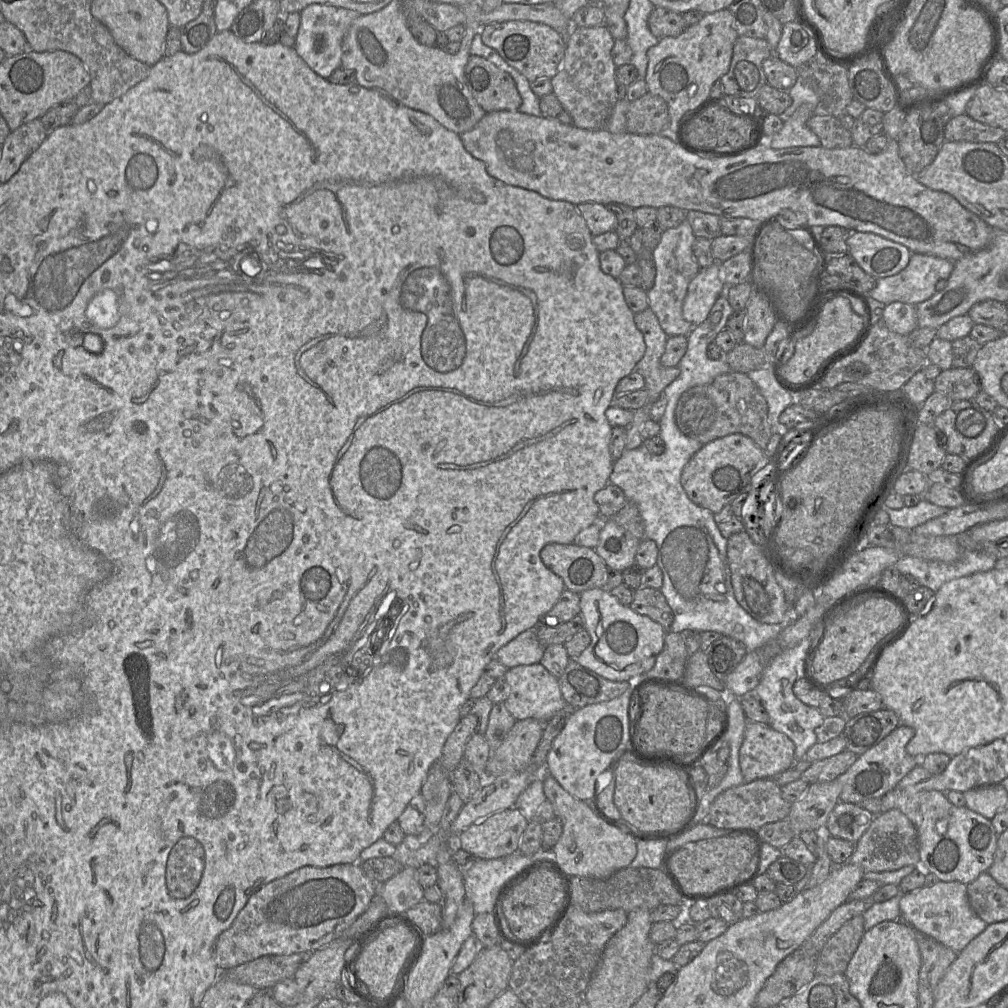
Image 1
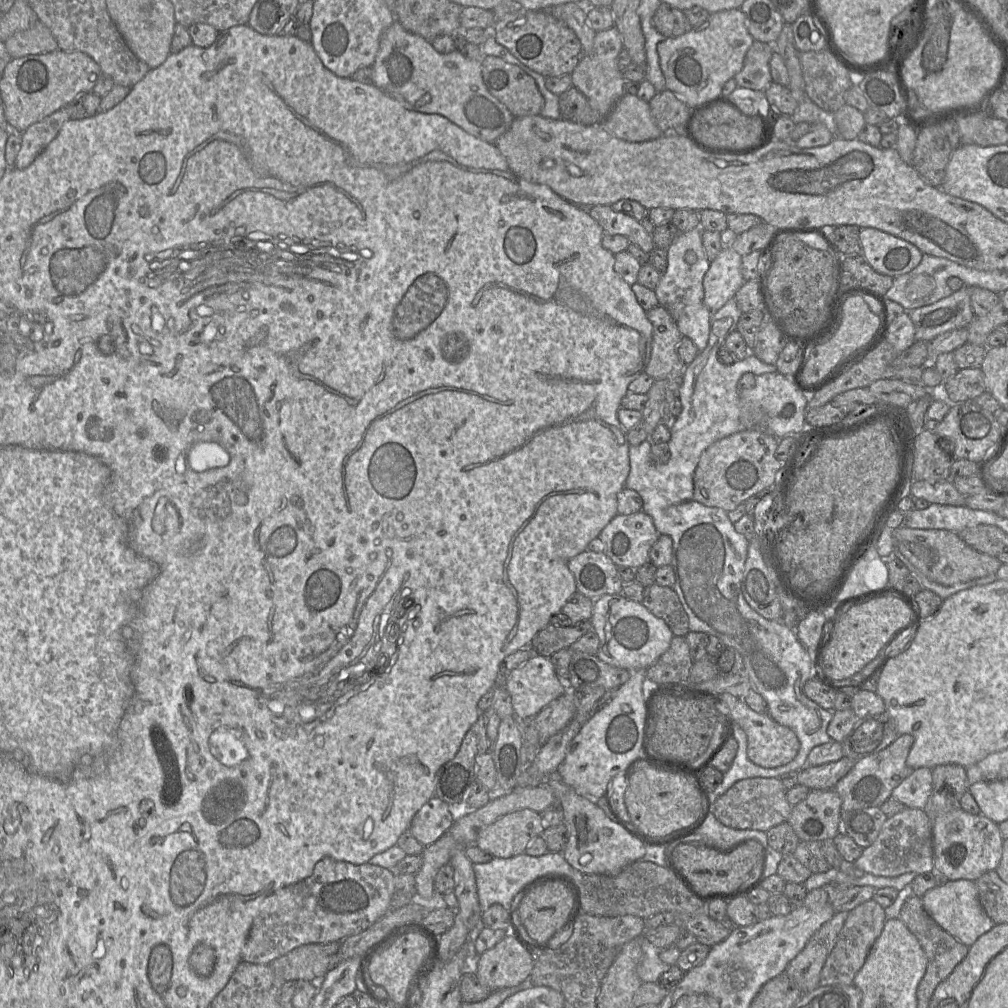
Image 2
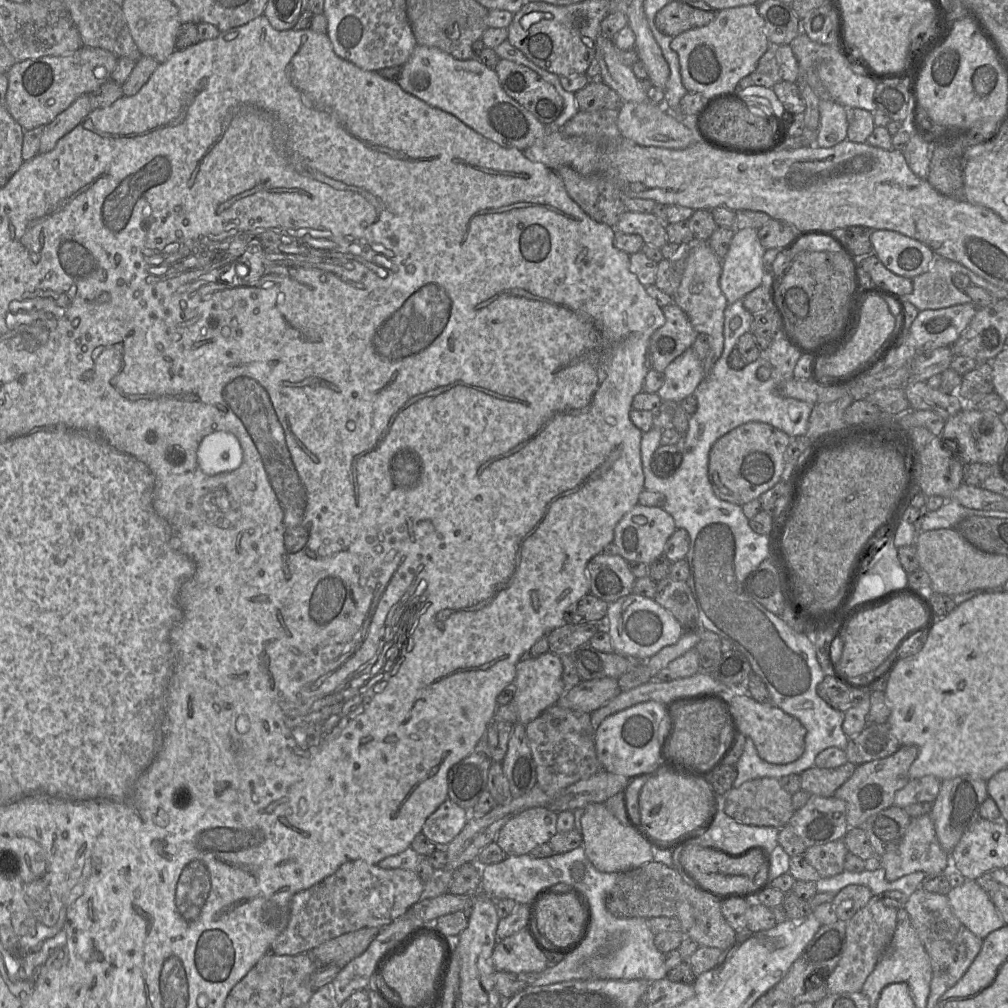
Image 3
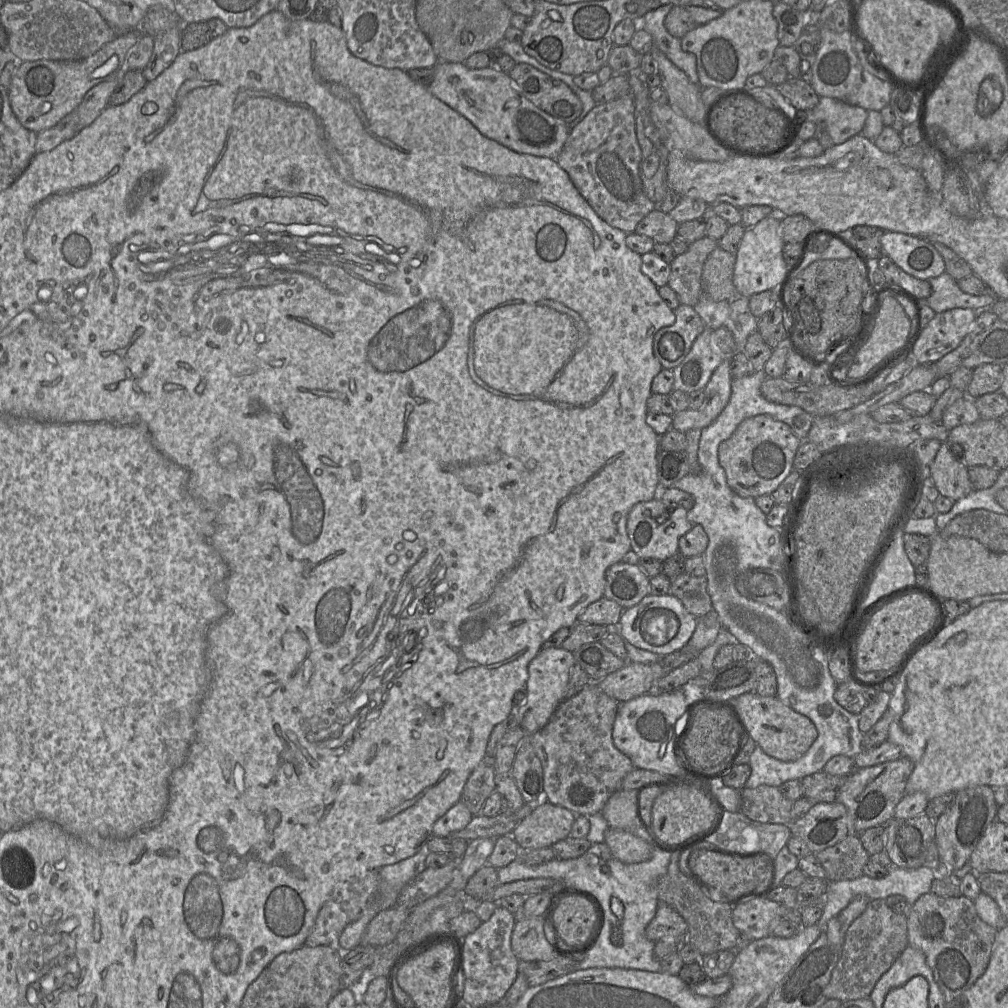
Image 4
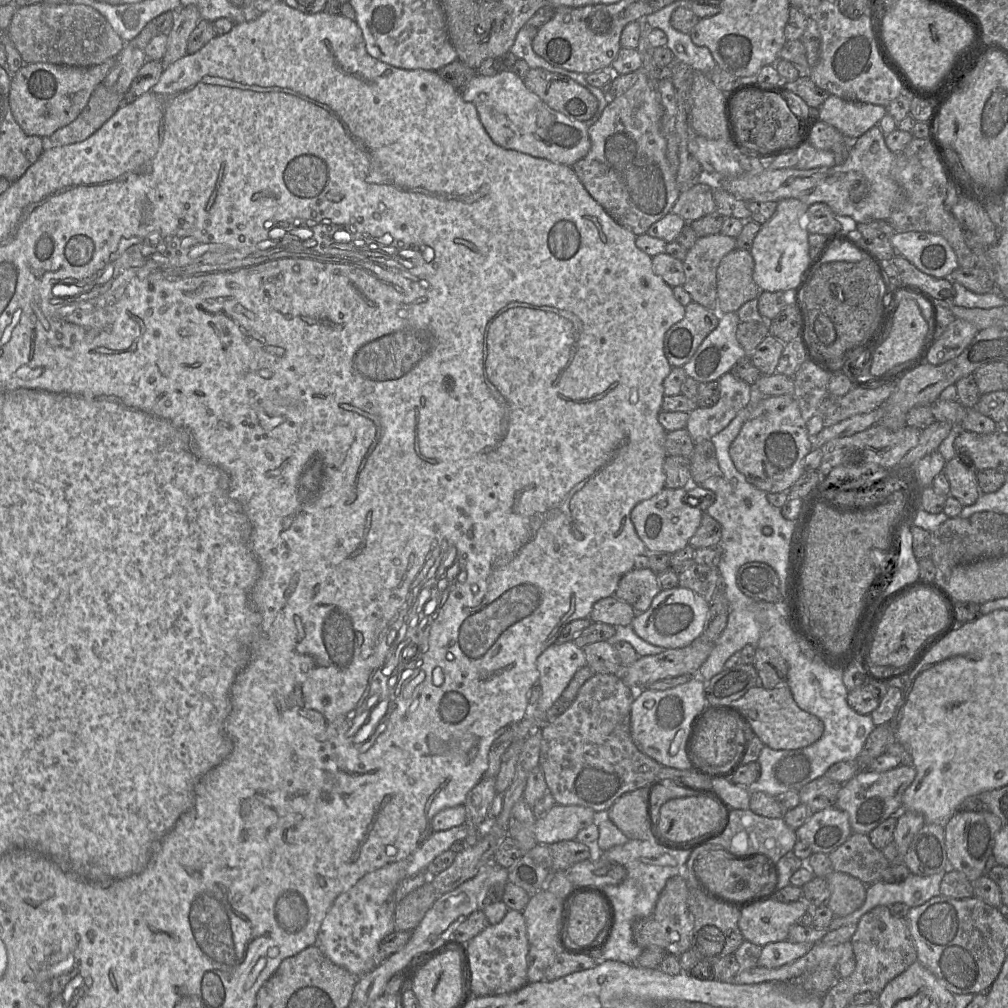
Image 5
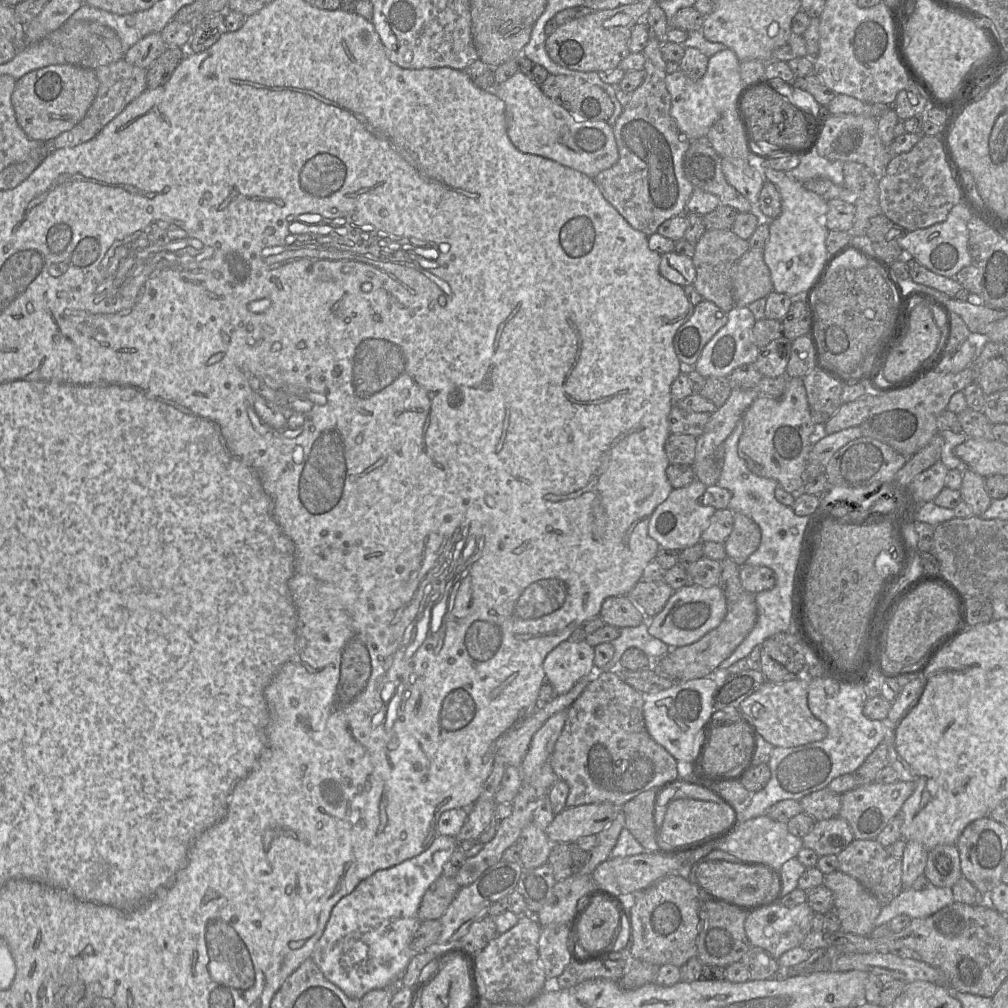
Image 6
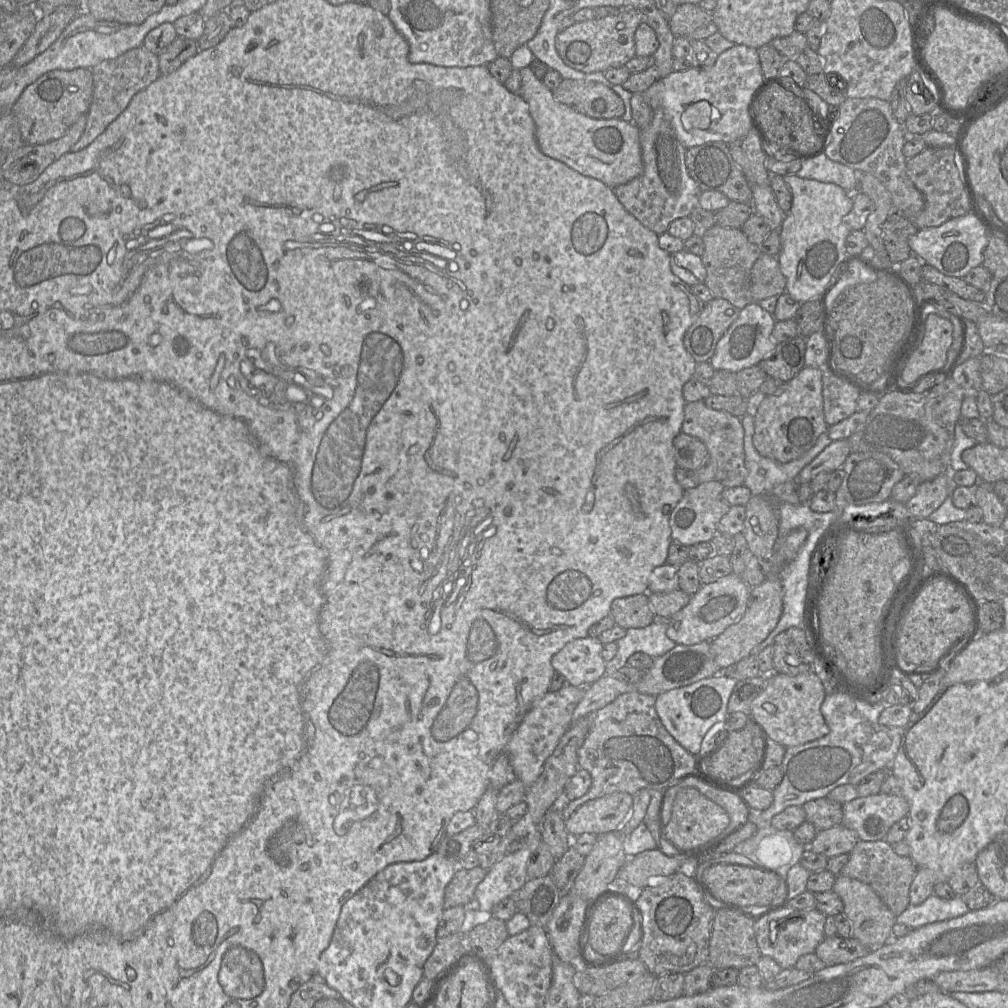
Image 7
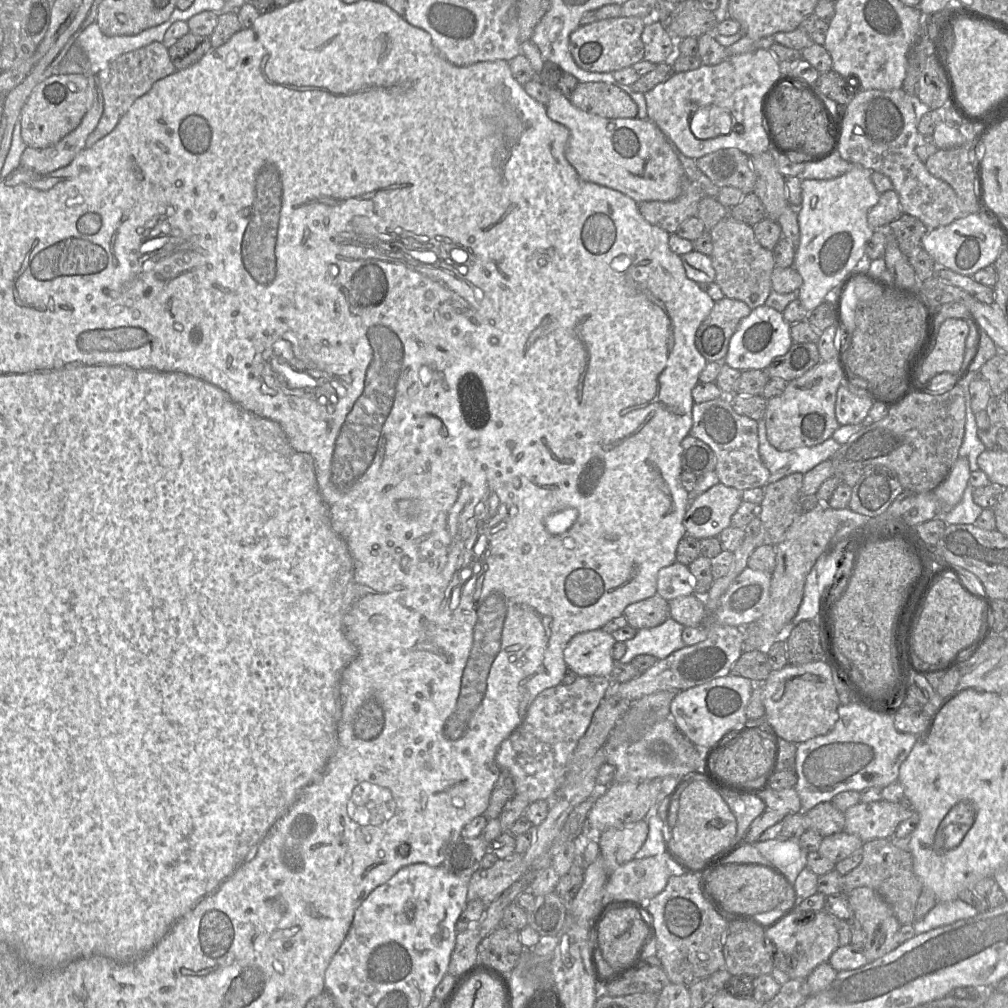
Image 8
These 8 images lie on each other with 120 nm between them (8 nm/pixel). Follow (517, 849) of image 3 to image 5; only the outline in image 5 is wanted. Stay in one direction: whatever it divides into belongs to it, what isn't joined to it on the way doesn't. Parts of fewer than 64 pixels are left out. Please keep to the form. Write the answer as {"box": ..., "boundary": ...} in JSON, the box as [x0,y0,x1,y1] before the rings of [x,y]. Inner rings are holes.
{"box":[534,804,599,845],"boundary":[[[555,804],[549,812],[535,822],[534,834],[538,844],[552,845],[557,842],[573,840],[577,833],[591,824],[598,824],[599,814],[591,808],[577,805]]]}

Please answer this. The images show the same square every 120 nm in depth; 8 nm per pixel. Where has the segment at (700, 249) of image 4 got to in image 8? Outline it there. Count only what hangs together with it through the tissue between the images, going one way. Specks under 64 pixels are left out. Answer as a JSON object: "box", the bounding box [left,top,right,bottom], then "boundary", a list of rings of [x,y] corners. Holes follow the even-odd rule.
{"box":[709,215,774,310],"boundary":[[[729,215],[709,232],[713,243],[710,258],[716,273],[715,282],[721,288],[724,297],[742,301],[752,310],[764,305],[772,291],[774,251],[767,251],[758,243],[753,227],[738,222]]]}

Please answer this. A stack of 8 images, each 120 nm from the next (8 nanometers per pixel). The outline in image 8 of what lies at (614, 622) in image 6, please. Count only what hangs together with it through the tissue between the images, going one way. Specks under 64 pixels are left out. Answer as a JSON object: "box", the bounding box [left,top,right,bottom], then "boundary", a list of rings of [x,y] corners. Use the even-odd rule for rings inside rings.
{"box":[623,594,670,630],"boundary":[[[656,594],[628,605],[623,616],[636,630],[653,628],[670,618],[668,602]]]}

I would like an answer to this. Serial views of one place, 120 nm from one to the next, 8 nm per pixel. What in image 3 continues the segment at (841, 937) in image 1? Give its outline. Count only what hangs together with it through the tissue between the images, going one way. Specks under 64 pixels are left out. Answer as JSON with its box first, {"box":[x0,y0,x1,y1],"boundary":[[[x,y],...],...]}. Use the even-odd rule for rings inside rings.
{"box":[827,895,897,993],"boundary":[[[873,895],[846,924],[844,949],[827,981],[827,993],[861,992],[864,982],[889,947],[897,926],[897,909],[887,907]]]}

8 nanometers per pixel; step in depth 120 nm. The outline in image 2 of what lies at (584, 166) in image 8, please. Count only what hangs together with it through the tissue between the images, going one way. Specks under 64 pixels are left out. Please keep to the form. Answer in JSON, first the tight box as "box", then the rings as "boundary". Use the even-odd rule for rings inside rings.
{"box":[372,20,515,143],"boundary":[[[396,20],[381,36],[380,46],[372,68],[373,85],[400,102],[406,109],[446,117],[467,133],[495,143],[511,126],[515,116],[487,89],[480,61],[469,59],[458,50],[443,54],[423,37],[406,31]]]}

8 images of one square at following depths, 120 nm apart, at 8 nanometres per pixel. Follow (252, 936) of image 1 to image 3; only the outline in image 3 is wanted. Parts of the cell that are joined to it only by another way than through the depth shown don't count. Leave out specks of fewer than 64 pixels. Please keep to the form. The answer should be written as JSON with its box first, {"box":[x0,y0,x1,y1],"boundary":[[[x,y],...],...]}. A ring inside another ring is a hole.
{"box":[268,860,424,955],"boundary":[[[362,860],[348,861],[321,882],[293,896],[289,922],[268,953],[298,955],[349,932],[387,926],[418,902],[423,891],[424,882],[414,871],[383,869]]]}

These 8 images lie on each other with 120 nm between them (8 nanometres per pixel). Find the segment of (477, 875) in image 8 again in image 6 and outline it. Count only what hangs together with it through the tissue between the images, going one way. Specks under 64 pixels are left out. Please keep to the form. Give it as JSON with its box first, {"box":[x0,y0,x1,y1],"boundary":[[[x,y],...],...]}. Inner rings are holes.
{"box":[418,876,460,922],"boundary":[[[440,876],[423,895],[418,911],[421,922],[440,919],[460,888],[454,877]]]}

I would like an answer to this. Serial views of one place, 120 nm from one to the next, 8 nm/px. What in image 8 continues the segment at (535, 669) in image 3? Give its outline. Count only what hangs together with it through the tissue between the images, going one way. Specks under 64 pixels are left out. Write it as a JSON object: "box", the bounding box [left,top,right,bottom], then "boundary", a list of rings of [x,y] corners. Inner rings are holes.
{"box":[563,629,615,677],"boundary":[[[601,629],[575,635],[563,653],[568,671],[581,677],[610,677],[614,667],[612,649],[615,643],[612,634]]]}

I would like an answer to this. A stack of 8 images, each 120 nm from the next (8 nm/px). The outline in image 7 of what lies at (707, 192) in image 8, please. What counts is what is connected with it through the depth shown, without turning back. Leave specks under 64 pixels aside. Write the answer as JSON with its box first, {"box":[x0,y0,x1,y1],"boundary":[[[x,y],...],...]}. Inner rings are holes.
{"box":[612,109,703,235],"boundary":[[[662,109],[653,110],[650,124],[640,130],[643,171],[631,181],[612,188],[612,191],[631,215],[660,235],[667,232],[674,220],[690,215],[698,206],[703,191],[689,175],[685,164],[687,149],[678,140]]]}

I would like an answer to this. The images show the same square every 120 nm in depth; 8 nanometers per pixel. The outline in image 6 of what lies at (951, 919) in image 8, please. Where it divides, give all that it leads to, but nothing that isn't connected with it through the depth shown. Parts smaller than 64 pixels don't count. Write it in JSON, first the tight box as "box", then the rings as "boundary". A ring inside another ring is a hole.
{"box":[876,883,953,925],"boundary":[[[928,883],[922,890],[904,889],[890,904],[881,908],[876,925],[888,923],[902,914],[911,919],[926,918],[953,902],[950,887],[936,887]]]}

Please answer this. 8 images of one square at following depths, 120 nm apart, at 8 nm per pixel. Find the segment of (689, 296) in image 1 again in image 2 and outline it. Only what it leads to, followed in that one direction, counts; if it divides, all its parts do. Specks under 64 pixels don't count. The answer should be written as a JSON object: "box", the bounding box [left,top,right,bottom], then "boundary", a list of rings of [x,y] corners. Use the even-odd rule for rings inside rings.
{"box":[703,245,746,312],"boundary":[[[729,245],[710,262],[703,279],[704,304],[716,312],[726,302],[734,298],[736,292],[746,282],[741,273],[742,256]]]}

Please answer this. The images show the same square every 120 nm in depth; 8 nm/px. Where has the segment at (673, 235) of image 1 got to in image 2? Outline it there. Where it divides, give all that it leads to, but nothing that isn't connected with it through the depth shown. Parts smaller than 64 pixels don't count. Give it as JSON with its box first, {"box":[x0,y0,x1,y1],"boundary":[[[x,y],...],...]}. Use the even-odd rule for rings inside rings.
{"box":[654,228,712,351],"boundary":[[[695,228],[681,232],[666,249],[667,267],[654,289],[659,305],[670,313],[682,336],[689,338],[699,351],[703,351],[708,343],[712,315],[704,304],[703,279],[710,261],[703,248],[702,231],[701,228]]]}

